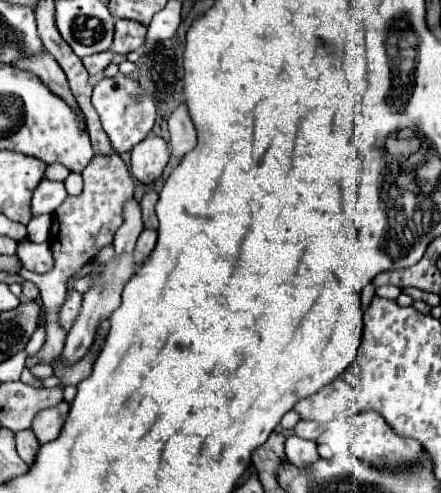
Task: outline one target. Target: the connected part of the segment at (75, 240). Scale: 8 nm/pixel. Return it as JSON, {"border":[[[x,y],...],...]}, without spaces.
{"border":[[[115,153],[113,155],[93,155],[91,163],[81,171],[81,177],[85,183],[81,195],[67,197],[63,201],[63,205],[53,215],[53,225],[51,225],[51,233],[49,233],[49,245],[51,245],[51,253],[55,259],[53,269],[43,275],[31,272],[25,267],[21,267],[19,270],[19,275],[23,279],[33,281],[39,287],[41,301],[43,301],[41,307],[43,307],[43,317],[45,317],[45,325],[43,325],[45,327],[45,343],[35,355],[27,357],[27,361],[25,361],[27,369],[31,369],[39,363],[53,365],[53,361],[61,355],[67,333],[59,325],[59,311],[65,301],[67,279],[71,275],[75,275],[77,271],[81,271],[85,265],[89,265],[103,247],[113,243],[113,235],[123,221],[123,217],[121,217],[123,201],[127,201],[127,197],[133,197],[133,179],[129,175],[129,169],[123,163],[123,159]]]}

